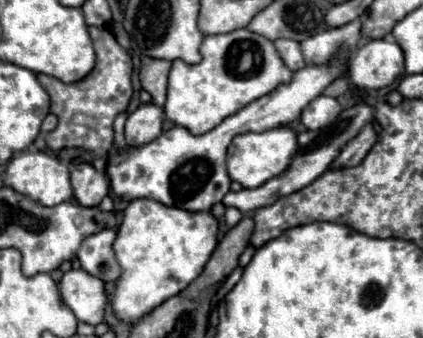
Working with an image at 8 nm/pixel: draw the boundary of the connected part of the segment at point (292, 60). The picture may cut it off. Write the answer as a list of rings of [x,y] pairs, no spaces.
[[[276,39],[274,45],[276,45],[280,57],[284,59],[284,63],[292,71],[300,71],[302,67],[306,67],[304,55],[302,55],[302,49],[300,49],[300,43],[298,41],[292,41],[292,39]]]

